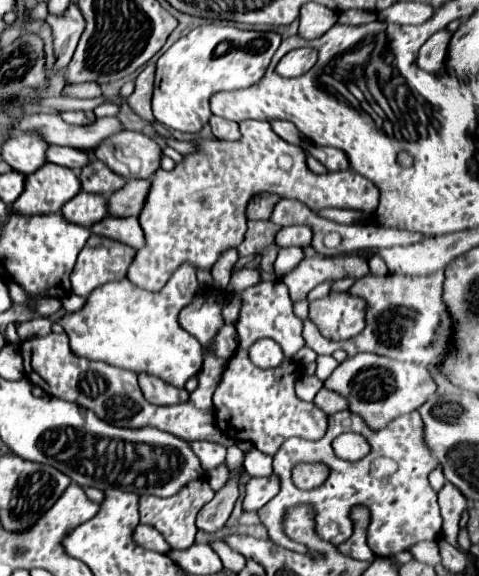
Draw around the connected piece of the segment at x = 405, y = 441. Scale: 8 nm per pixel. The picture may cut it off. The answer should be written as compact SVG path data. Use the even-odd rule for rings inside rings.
M341 411L335 415L329 415L329 429L323 439L319 441L303 441L303 439L287 439L279 451L273 457L273 471L281 477L281 491L275 499L271 499L263 509L259 509L261 523L269 529L269 539L275 541L279 547L297 551L297 543L291 541L281 527L281 519L285 511L293 505L299 503L311 503L315 505L315 521L317 521L317 533L319 537L325 537L327 541L341 545L353 535L353 521L349 517L351 509L355 505L363 505L371 513L371 521L367 527L367 543L373 551L377 551L379 557L393 557L401 551L407 551L411 545L419 541L427 541L433 537L441 535L441 515L439 515L439 505L437 505L437 493L429 485L429 473L437 467L435 457L427 449L425 437L423 437L423 421L417 411L411 411L407 415L399 415L391 423L387 423L383 429L373 431L365 425L365 421L351 413L351 411ZM339 433L361 433L369 445L371 453L357 461L349 463L339 457L335 457L331 441ZM377 457L389 457L397 463L397 471L389 477L373 477L371 475L371 463ZM297 463L323 463L329 469L327 479L323 485L315 489L299 489L291 483L291 471Z

